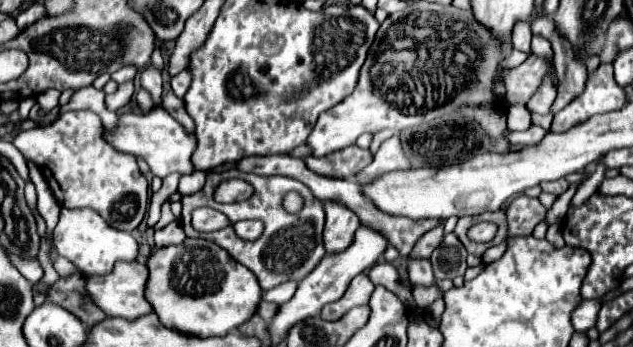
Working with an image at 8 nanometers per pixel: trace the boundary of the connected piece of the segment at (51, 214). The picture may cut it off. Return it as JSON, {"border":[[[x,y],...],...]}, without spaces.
{"border":[[[28,161],[28,169],[30,169],[30,179],[32,179],[32,183],[36,185],[36,191],[38,191],[38,211],[46,219],[46,239],[50,241],[52,239],[52,229],[58,223],[60,205],[54,199],[54,195],[50,193],[48,185],[46,185],[40,169],[38,169],[38,165],[34,165],[32,161]]]}

